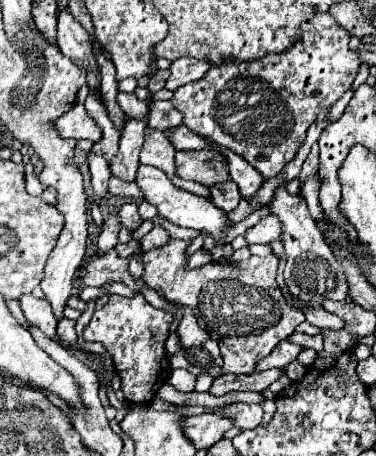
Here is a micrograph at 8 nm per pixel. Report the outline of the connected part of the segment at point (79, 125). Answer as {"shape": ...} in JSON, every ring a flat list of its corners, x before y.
{"shape":[[77,103,71,111,67,111,63,117,59,117,53,123,55,131,63,139,101,139,101,129,95,125,95,121,85,113,85,107]]}

